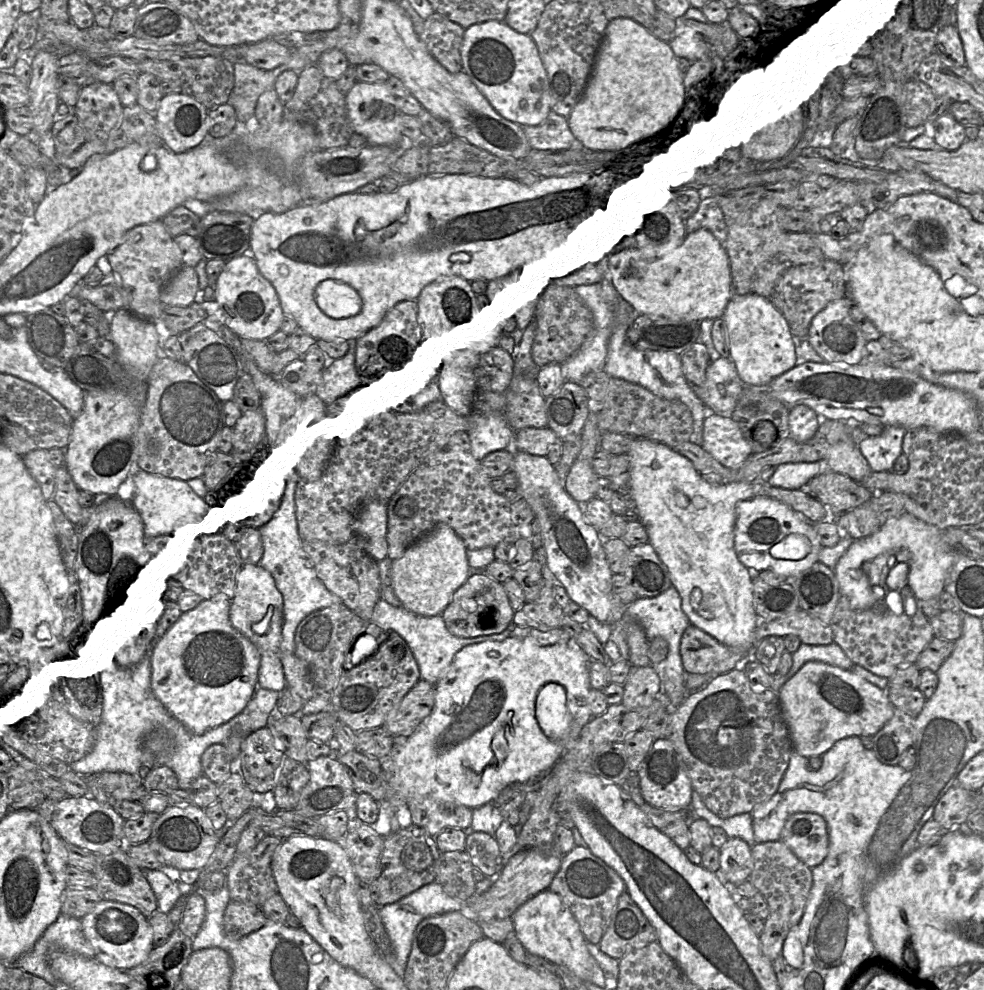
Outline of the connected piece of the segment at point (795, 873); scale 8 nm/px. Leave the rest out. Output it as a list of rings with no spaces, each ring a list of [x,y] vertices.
[[[781,840],[755,843],[751,847],[751,856],[753,870],[749,880],[769,906],[769,915],[759,935],[760,947],[763,955],[773,962],[780,955],[789,931],[803,916],[812,886],[812,873]]]

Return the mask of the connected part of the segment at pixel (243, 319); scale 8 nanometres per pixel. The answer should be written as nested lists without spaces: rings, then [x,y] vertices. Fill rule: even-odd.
[[[250,254],[226,262],[215,283],[216,302],[223,313],[224,324],[239,337],[267,340],[278,331],[285,316],[273,285],[260,273]]]

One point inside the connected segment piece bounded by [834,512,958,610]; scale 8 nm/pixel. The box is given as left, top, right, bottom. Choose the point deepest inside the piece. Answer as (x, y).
(909, 539)

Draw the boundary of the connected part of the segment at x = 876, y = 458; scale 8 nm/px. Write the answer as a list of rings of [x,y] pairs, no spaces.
[[[884,426],[879,436],[859,437],[857,446],[872,472],[890,472],[902,453],[902,441],[907,429]]]

